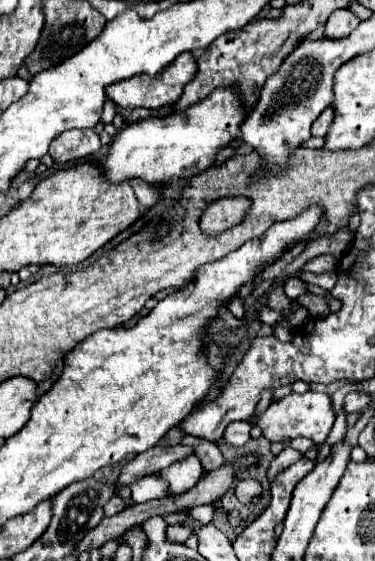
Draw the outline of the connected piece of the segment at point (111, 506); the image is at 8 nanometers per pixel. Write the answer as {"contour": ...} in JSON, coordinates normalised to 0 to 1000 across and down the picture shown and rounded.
{"contour":[[[309,881],[277,898],[277,916],[283,920],[304,920],[304,916],[315,916],[315,913],[325,913],[336,902],[331,902],[331,891],[325,888],[309,888]]]}

